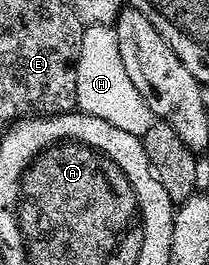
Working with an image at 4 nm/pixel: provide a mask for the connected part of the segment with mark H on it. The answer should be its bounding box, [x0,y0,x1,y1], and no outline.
[74,24,156,138]

